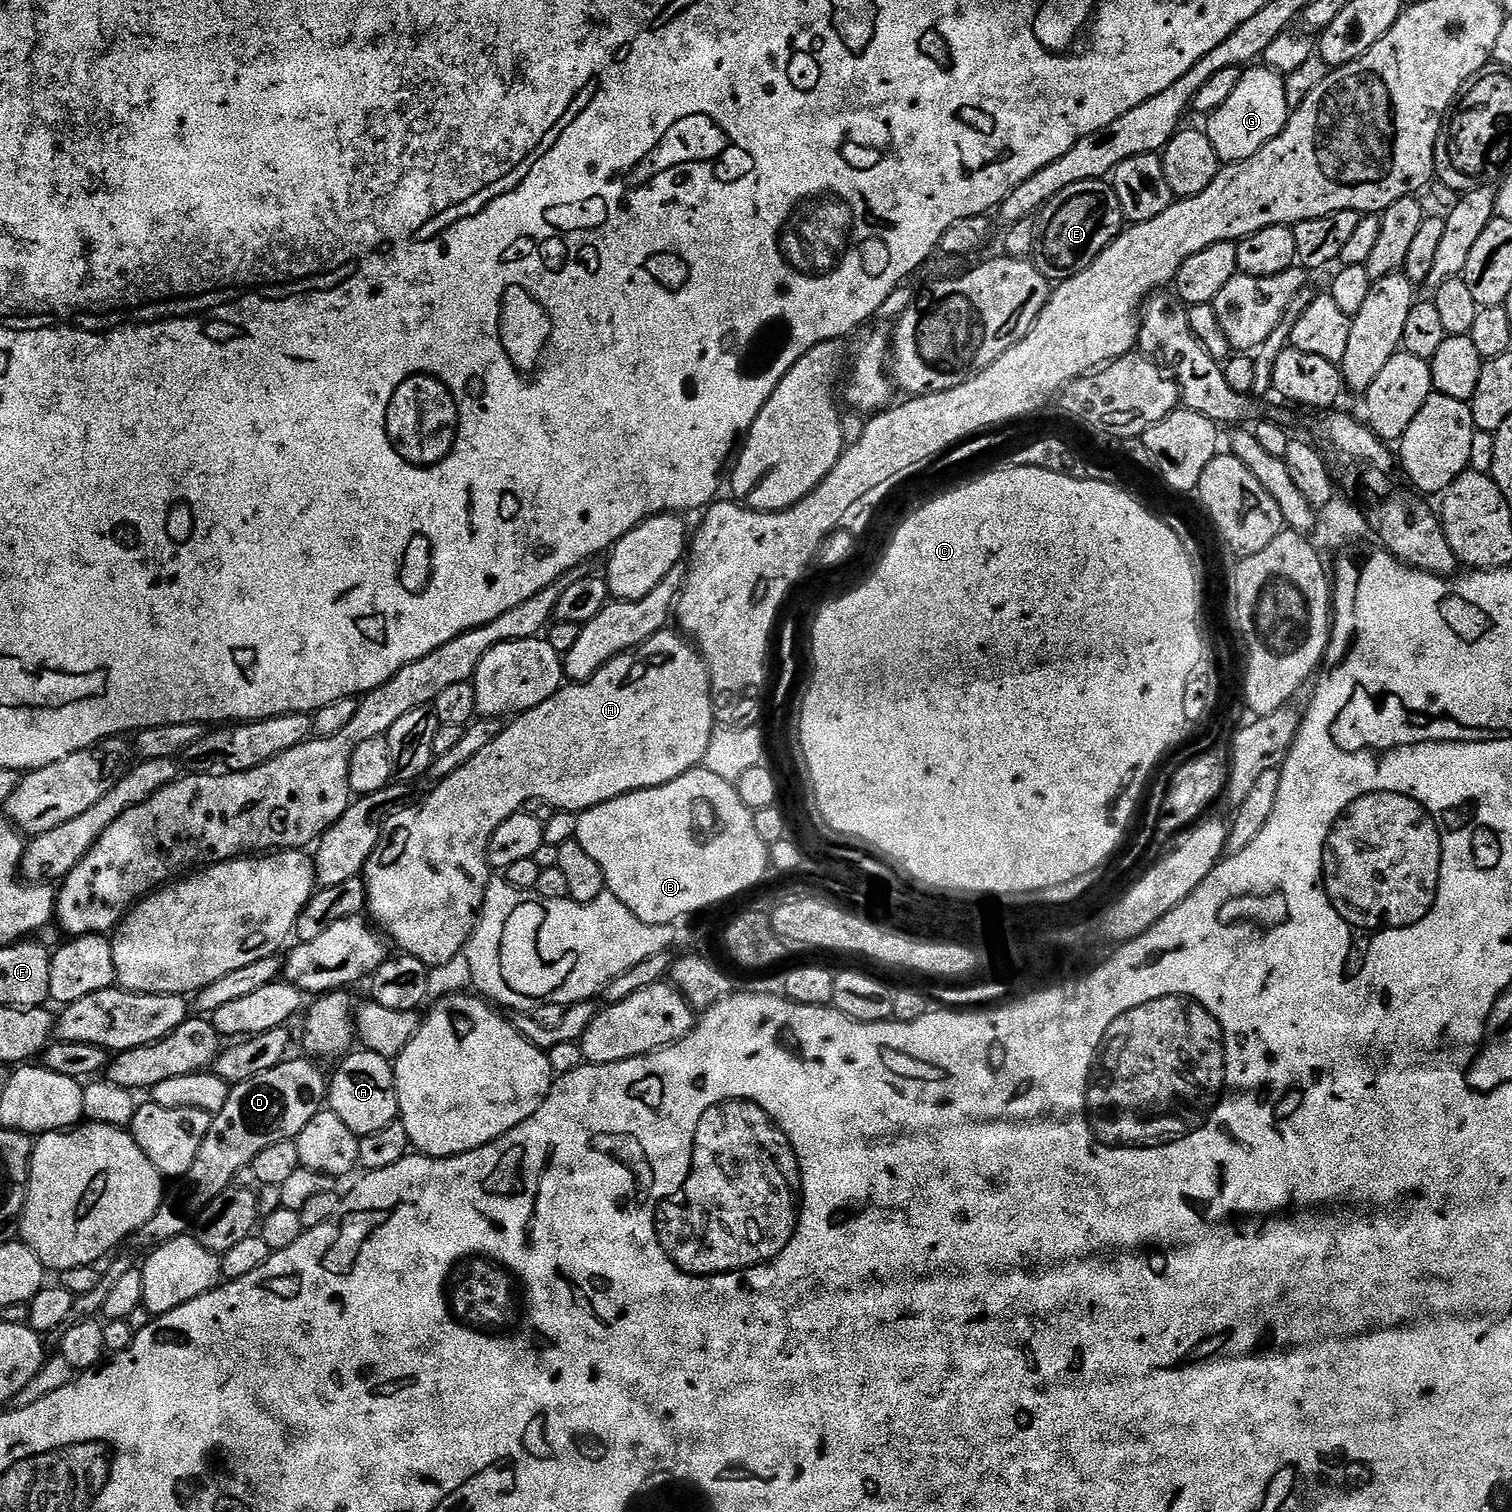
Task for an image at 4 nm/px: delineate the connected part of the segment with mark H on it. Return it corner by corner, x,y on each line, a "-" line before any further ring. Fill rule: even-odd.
665,630
654,634
636,648
631,648
629,652
623,652
618,658
606,662
606,666
602,666
602,670
598,670
598,674
594,674
594,678
590,678
586,682
565,683
554,695
546,698
546,702
534,706
529,712
519,713
511,722
505,723
501,727
498,738
494,738
494,742
490,742
490,746
485,746
480,753
474,754
474,758
470,758
470,762
466,762
466,766
462,766
462,770
454,770
454,774
439,781
439,784
433,787
436,789
425,800
423,797
411,808
404,808
384,821
382,842
376,847
374,854
370,854
362,873
364,885
368,887
367,911
372,912
371,919
374,921
375,927
395,947
397,944
400,947
397,949
401,953
416,956
423,964
431,966
450,962
450,958
461,955
467,949
468,939
472,937
472,932
476,929
476,921
480,915
480,909
484,907
484,895
490,879
488,863
490,838
494,834
494,830
498,830
498,826
502,826
502,822
506,822
506,818
510,818
515,812
528,806
531,800
545,800
546,803
553,804
551,806
553,809
579,814
586,811
587,808
593,808
602,802
610,802
628,792
637,792
643,788
657,788
666,782
674,782
674,778
703,765
706,746
710,746
710,738
717,723
716,708
712,705
712,683
708,677
708,666
699,651
676,630

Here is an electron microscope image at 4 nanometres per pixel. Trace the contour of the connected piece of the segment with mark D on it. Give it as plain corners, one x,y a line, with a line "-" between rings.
286,1058
274,1070
266,1070
262,1074
254,1074
254,1078
246,1078
246,1082
234,1084
229,1087
226,1106
218,1110
210,1122
210,1131
206,1133
206,1138
202,1141
202,1147
198,1149
198,1158
194,1158
194,1166
188,1173
180,1177
167,1189
164,1201
158,1206
158,1214
146,1222
132,1237
130,1244
143,1250
157,1248
159,1244
170,1242
174,1238
185,1235
195,1225
196,1216
218,1198
227,1188
233,1187
236,1175
240,1171
247,1169
266,1146
274,1146
274,1142
283,1140
295,1140
310,1126
310,1122
322,1111
326,1104
329,1081
326,1079
324,1072
319,1063
313,1062
308,1058
299,1058
292,1060

